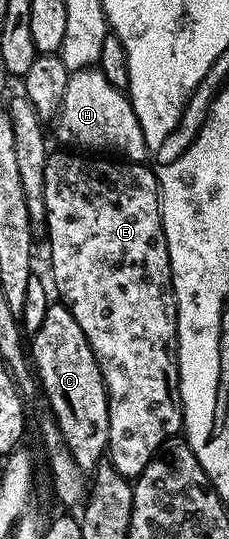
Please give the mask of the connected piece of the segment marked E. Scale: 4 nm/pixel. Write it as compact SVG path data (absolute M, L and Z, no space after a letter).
M71 151L59 152L63 153L52 152L48 156L45 167L45 207L47 208L45 232L51 240L51 277L55 280L56 291L59 292L58 300L71 312L73 319L77 319L77 327L85 331L85 339L91 344L91 350L103 376L103 385L107 388L109 439L106 456L121 475L134 479L141 475L141 471L145 471L149 459L153 459L153 455L163 446L163 442L168 437L178 434L183 427L183 406L177 400L177 365L173 360L175 294L171 287L171 264L167 240L163 234L163 216L159 213L159 180L155 177L154 168L143 163L128 163L122 159L96 159L91 155L76 155Z

